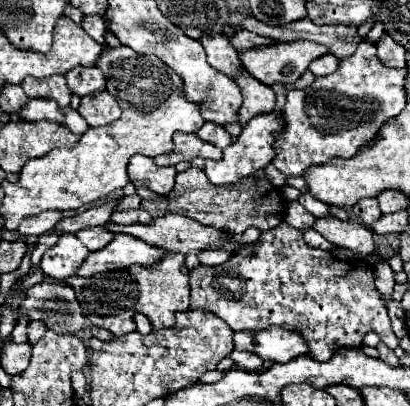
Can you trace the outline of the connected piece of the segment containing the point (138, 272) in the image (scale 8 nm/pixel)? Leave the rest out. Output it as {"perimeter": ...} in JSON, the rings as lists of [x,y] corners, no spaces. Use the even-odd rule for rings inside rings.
{"perimeter":[[[166,252],[164,258],[152,266],[128,266],[124,270],[102,272],[98,276],[80,278],[72,276],[66,280],[76,290],[76,300],[82,306],[82,314],[100,328],[110,330],[114,336],[122,336],[136,330],[134,316],[148,316],[152,328],[172,328],[174,314],[190,308],[190,282],[188,268],[184,264],[184,254]]]}

